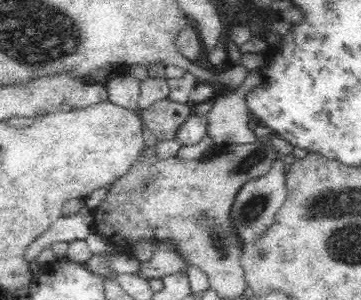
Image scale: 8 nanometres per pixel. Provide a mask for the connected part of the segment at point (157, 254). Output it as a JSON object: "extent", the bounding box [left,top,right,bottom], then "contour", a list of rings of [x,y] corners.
{"extent":[139,246,187,280],"contour":[[[168,246],[154,247],[152,260],[140,263],[139,277],[145,280],[149,278],[161,279],[166,275],[185,273],[187,265],[177,251]]]}

